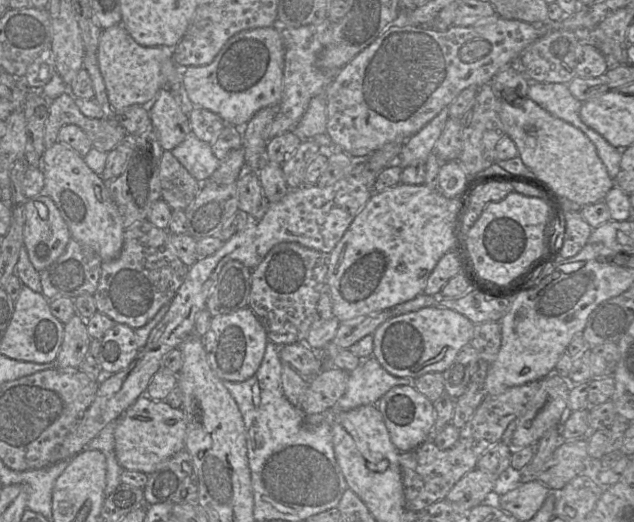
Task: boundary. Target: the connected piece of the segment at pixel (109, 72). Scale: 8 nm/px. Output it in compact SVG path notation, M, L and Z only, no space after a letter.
M122 24L102 29L96 56L109 103L115 113L134 104L149 105L159 90L167 87L161 73L161 63L171 55L172 49L139 45Z

